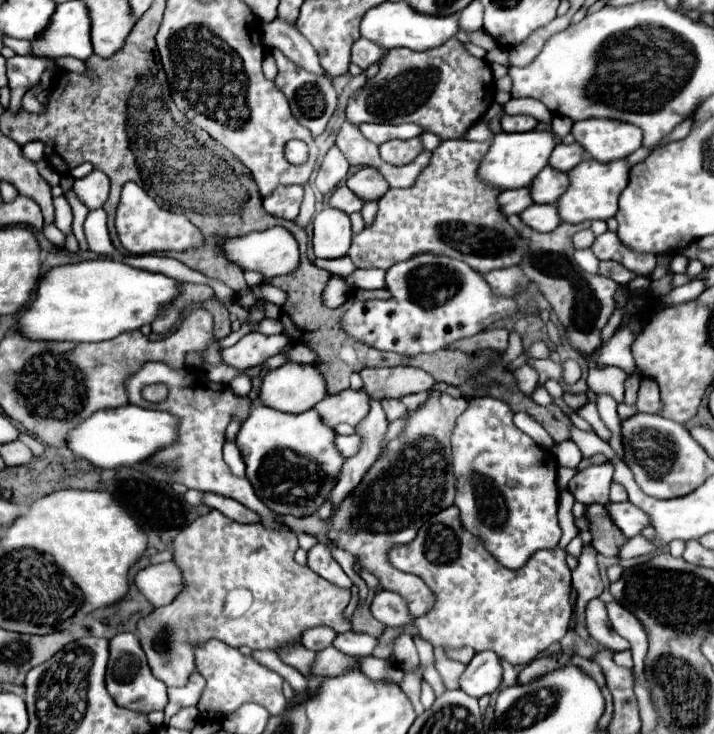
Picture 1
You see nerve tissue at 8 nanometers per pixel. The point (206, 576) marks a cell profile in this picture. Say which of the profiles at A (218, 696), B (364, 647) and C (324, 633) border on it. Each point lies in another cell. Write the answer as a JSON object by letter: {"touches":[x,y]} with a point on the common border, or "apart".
{"A":{"touches":[207,641]},"B":{"touches":[344,631]},"C":{"touches":[316,627]}}

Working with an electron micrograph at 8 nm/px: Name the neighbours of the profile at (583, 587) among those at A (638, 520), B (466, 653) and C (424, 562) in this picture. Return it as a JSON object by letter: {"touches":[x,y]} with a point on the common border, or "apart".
{"A":"apart","B":"apart","C":{"touches":[570,579]}}

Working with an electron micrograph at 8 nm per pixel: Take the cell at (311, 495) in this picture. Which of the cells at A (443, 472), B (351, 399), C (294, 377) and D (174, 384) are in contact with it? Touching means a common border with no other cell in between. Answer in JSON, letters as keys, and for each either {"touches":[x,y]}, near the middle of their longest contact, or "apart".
{"A":{"touches":[294,516]},"B":{"touches":[322,419]},"C":{"touches":[282,411]},"D":{"touches":[257,495]}}

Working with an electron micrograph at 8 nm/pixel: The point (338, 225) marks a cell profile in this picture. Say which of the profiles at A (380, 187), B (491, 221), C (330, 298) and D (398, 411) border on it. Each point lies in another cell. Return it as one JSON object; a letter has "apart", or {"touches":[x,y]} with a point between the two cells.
{"A":"apart","B":{"touches":[350,244]},"C":"apart","D":"apart"}

